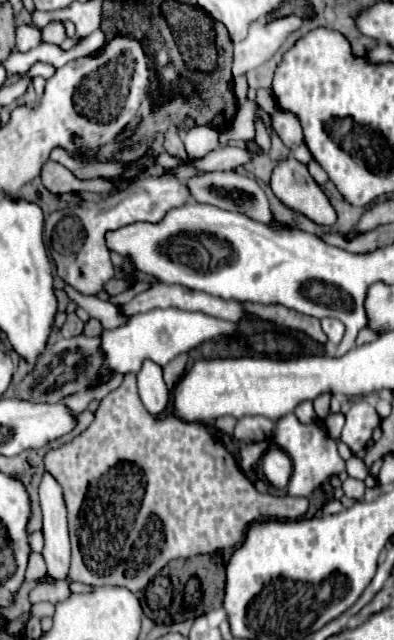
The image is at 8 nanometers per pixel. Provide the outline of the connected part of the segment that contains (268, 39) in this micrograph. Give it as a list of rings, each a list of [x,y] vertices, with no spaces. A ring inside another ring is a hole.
[[[285,16],[269,22],[259,22],[249,28],[249,34],[233,52],[233,76],[241,76],[251,68],[267,62],[287,40],[287,36],[299,30],[299,16]]]

